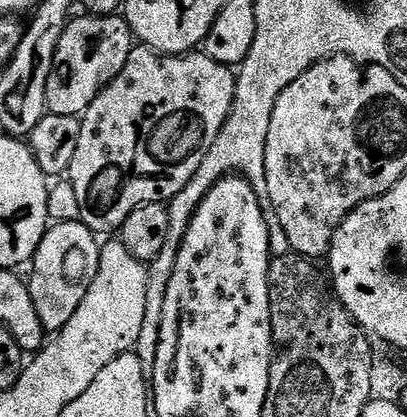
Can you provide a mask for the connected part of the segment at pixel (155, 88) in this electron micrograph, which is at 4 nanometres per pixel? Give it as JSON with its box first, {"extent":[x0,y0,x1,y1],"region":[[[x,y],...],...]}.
{"extent":[69,44,236,236],"region":[[[142,44],[136,45],[132,49],[129,60],[125,60],[125,68],[121,68],[121,72],[116,78],[96,96],[93,104],[89,104],[89,108],[81,115],[81,136],[69,171],[71,190],[75,193],[76,204],[79,205],[78,221],[84,222],[89,229],[95,231],[96,235],[107,236],[103,234],[109,233],[110,230],[118,231],[125,224],[129,215],[137,208],[141,208],[144,202],[166,204],[173,196],[177,196],[177,192],[181,192],[181,188],[185,188],[185,184],[189,184],[193,172],[197,172],[201,160],[205,160],[209,148],[213,148],[213,140],[217,140],[217,136],[233,108],[235,80],[236,75],[233,73],[232,67],[217,64],[217,60],[213,60],[202,52],[192,52],[182,56],[160,56],[156,51],[148,50]]]}

